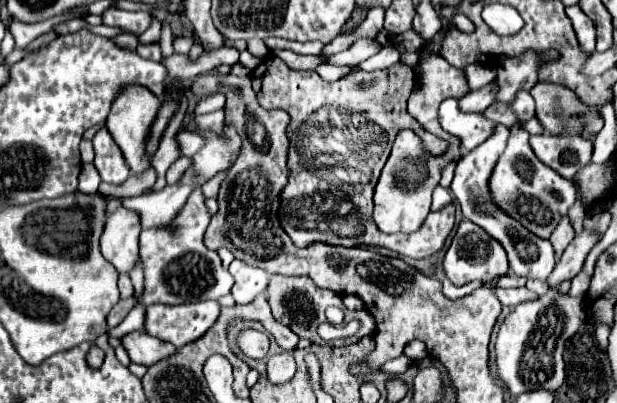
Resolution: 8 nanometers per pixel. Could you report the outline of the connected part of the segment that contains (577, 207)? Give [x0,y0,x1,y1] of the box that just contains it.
[570,175,586,234]

